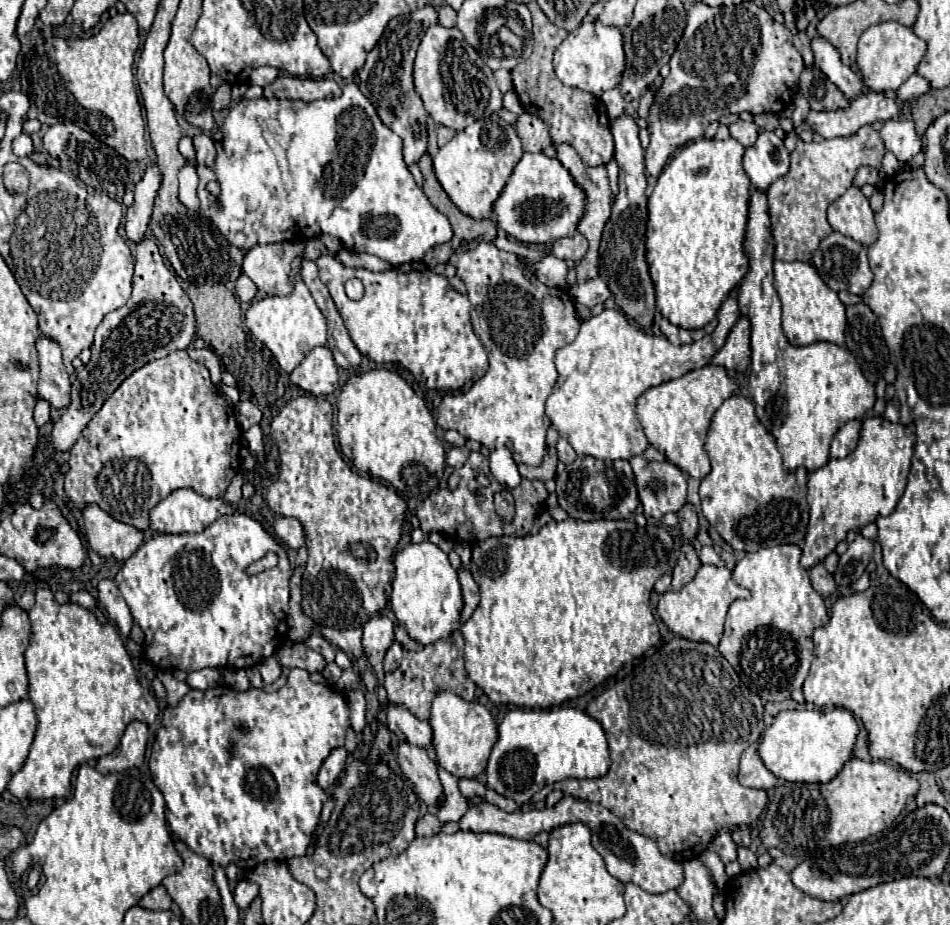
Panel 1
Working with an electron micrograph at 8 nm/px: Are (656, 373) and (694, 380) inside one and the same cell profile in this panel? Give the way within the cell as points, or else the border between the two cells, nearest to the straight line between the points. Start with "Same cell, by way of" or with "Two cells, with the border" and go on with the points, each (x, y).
Two cells, with the border (650, 446), (637, 415), (639, 397), (651, 387), (678, 379), (685, 375), (685, 373), (689, 373), (693, 369), (700, 369), (711, 362)

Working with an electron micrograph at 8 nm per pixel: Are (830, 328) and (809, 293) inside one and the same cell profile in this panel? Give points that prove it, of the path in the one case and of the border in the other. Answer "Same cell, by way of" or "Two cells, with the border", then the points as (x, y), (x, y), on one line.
Same cell, by way of (835, 327), (826, 310)

